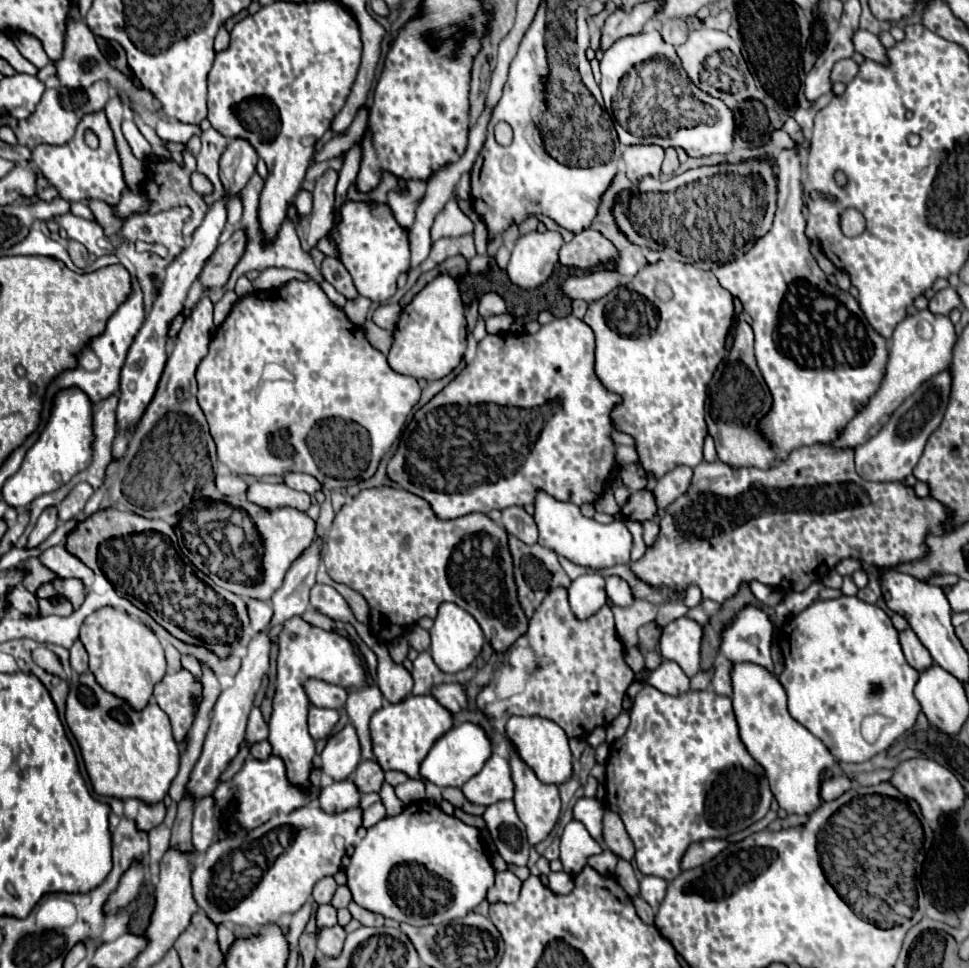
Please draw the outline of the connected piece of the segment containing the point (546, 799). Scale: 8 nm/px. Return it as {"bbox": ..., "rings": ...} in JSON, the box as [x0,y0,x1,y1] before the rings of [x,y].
{"bbox":[508,743,560,847],"rings":[[[508,743],[508,747],[510,747],[510,767],[512,767],[512,781],[514,781],[514,805],[516,805],[516,813],[518,813],[520,821],[526,827],[528,843],[534,847],[536,843],[544,841],[550,835],[550,831],[554,829],[554,825],[556,825],[556,821],[560,817],[560,793],[558,793],[558,785],[546,785],[546,783],[538,781],[538,777],[532,773],[532,769],[528,769],[524,765],[524,761],[520,761],[520,757],[516,755],[516,751],[512,749],[510,743]]]}

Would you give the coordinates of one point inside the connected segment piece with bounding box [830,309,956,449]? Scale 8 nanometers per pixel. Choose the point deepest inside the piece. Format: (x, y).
(913, 358)

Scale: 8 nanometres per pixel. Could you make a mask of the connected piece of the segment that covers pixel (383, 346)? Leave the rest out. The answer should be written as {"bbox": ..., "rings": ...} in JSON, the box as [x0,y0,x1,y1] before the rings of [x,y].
{"bbox":[364,321,394,355],"rings":[[[366,321],[366,323],[364,323],[364,331],[366,331],[368,341],[370,341],[376,349],[380,349],[384,355],[390,351],[390,345],[392,345],[392,341],[394,341],[394,333],[392,333],[392,331],[382,329],[382,327],[378,327],[378,325],[372,323],[372,321]]]}

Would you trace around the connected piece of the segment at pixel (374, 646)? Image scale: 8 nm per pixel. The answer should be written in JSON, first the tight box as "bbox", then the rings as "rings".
{"bbox":[356,620,412,703],"rings":[[[356,620],[356,629],[359,637],[361,638],[378,658],[377,667],[377,682],[382,697],[390,703],[398,703],[404,697],[410,695],[412,691],[412,675],[398,663],[394,663],[388,655],[386,655],[386,645],[382,645],[377,640],[376,635],[372,633],[369,625],[364,625]]]}

